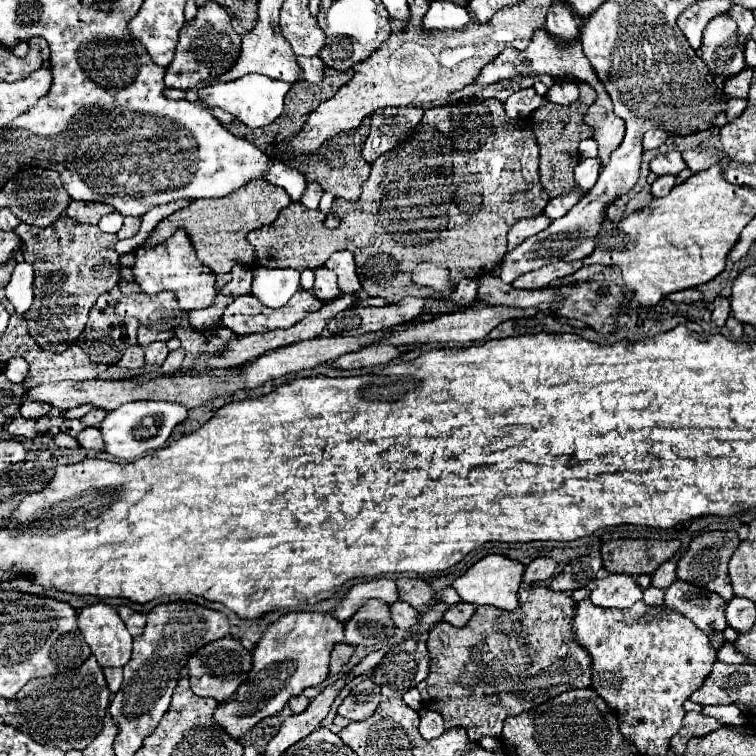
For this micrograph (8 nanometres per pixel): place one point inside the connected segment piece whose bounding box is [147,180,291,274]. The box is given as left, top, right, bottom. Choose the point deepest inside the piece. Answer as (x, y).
(217, 228)

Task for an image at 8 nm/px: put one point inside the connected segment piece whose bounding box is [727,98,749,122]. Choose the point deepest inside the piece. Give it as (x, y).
(736, 107)

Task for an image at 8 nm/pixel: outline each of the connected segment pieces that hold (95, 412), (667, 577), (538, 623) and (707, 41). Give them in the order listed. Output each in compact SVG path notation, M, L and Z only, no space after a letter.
M93 408L89 414L85 414L85 416L81 418L81 422L83 422L85 426L95 426L95 428L99 428L99 424L101 424L103 418L105 418L105 414L107 414L107 412L103 412L103 410L99 410L99 408Z
M669 560L667 564L661 564L661 566L653 572L651 586L665 590L665 588L669 588L669 586L675 582L675 578L677 578L677 574L675 574L675 564Z
M531 586L531 588L521 588L519 590L519 608L517 610L499 610L495 606L477 606L477 612L473 614L473 618L469 620L467 626L463 628L453 628L451 624L447 622L441 622L437 624L431 634L429 634L429 640L427 640L427 648L429 648L429 654L431 654L431 672L429 676L417 686L417 690L421 692L423 696L423 704L425 708L429 710L435 710L443 716L445 720L445 728L465 728L467 730L467 736L469 736L469 742L471 744L477 744L483 736L493 736L493 738L499 738L501 736L501 726L503 726L503 720L507 716L513 716L513 714L521 714L521 712L527 712L555 696L559 696L559 692L567 692L567 690L573 690L573 688L591 688L591 674L593 674L593 660L589 660L589 652L585 652L585 648L581 648L581 644L577 644L577 640L573 640L573 628L571 628L571 618L575 616L575 610L577 610L577 602L565 594L565 592L551 592L549 588L545 586Z
M729 12L717 14L705 26L699 54L715 74L717 82L723 82L727 76L745 68L745 42L739 40L737 24L731 20Z

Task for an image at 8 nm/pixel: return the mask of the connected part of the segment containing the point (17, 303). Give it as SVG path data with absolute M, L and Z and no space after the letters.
M19 262L13 270L13 278L5 288L7 300L23 314L33 304L33 268L27 262Z

